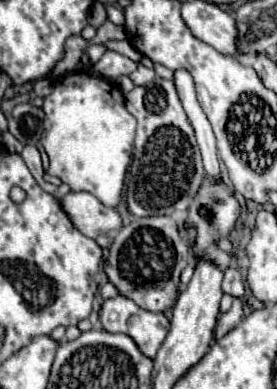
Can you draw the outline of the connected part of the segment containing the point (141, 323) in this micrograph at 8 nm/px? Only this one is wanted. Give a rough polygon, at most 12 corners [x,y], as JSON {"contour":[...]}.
{"contour":[[124,295],[104,301],[108,333],[132,337],[154,359],[170,329],[164,313]]}

